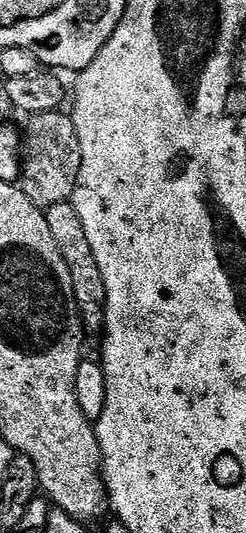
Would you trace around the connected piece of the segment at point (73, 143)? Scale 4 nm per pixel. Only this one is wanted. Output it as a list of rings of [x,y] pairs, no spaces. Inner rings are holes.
[[[65,110],[36,113],[27,118],[26,131],[21,140],[21,180],[22,192],[40,208],[57,203],[69,203],[78,188],[78,178],[82,168],[80,137],[76,125]]]

